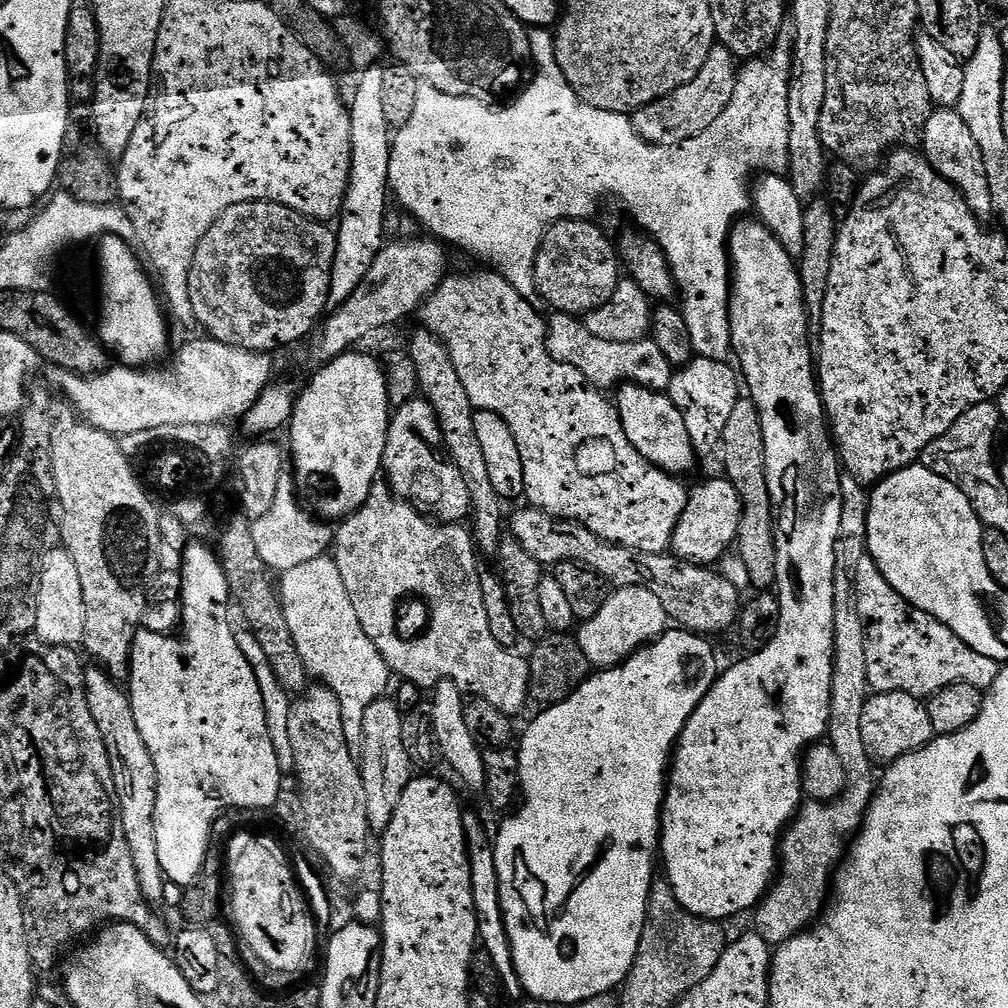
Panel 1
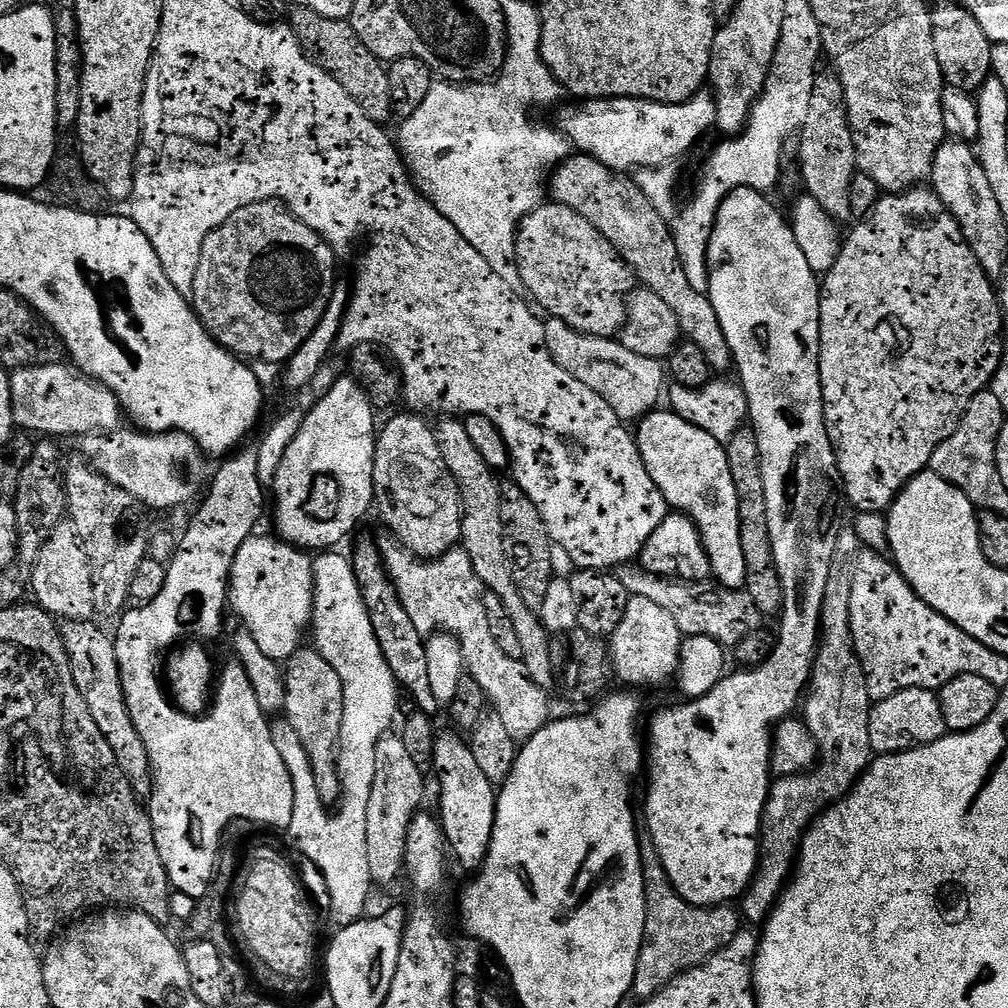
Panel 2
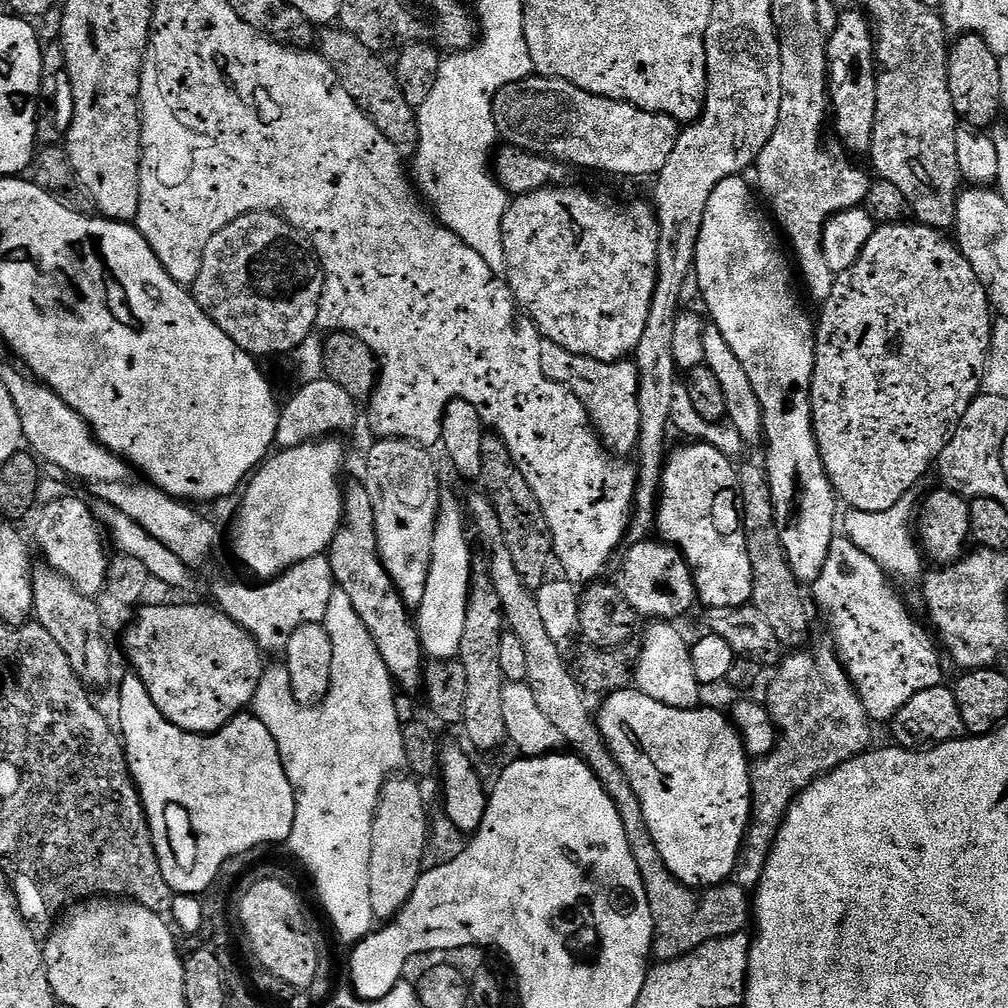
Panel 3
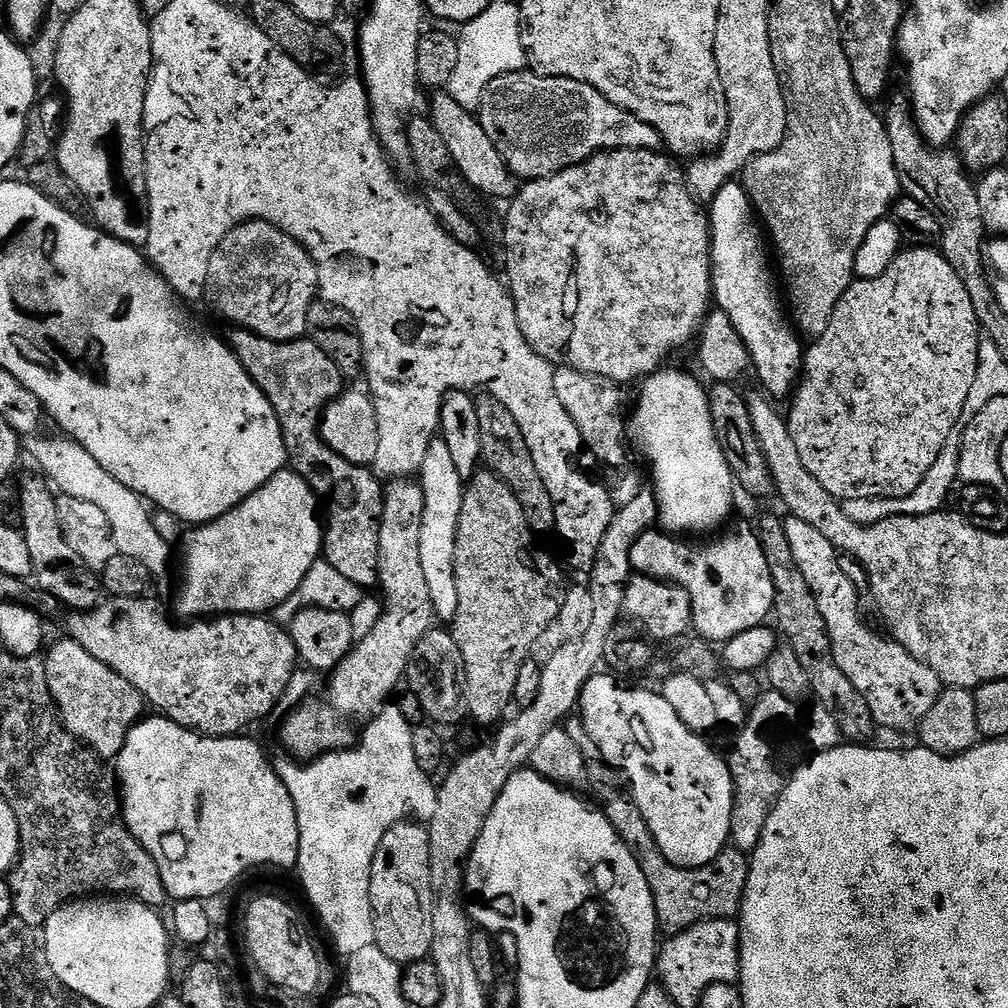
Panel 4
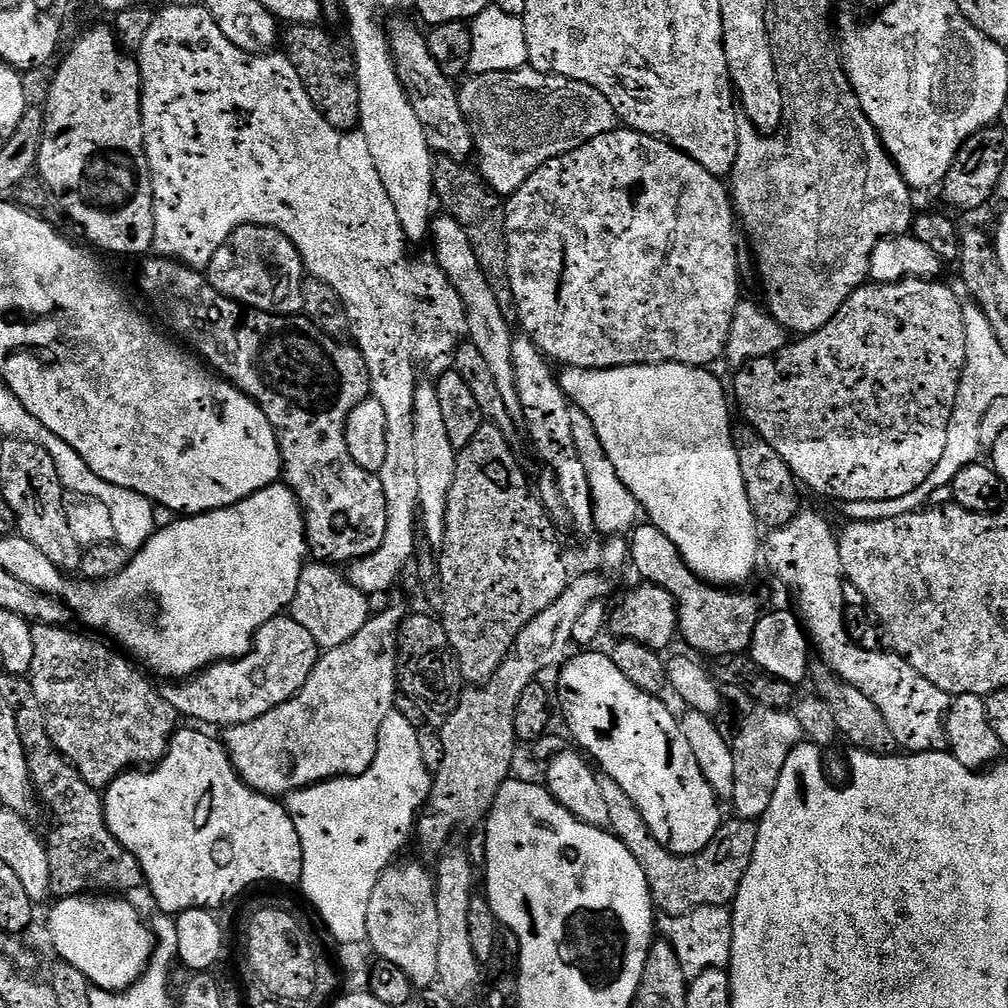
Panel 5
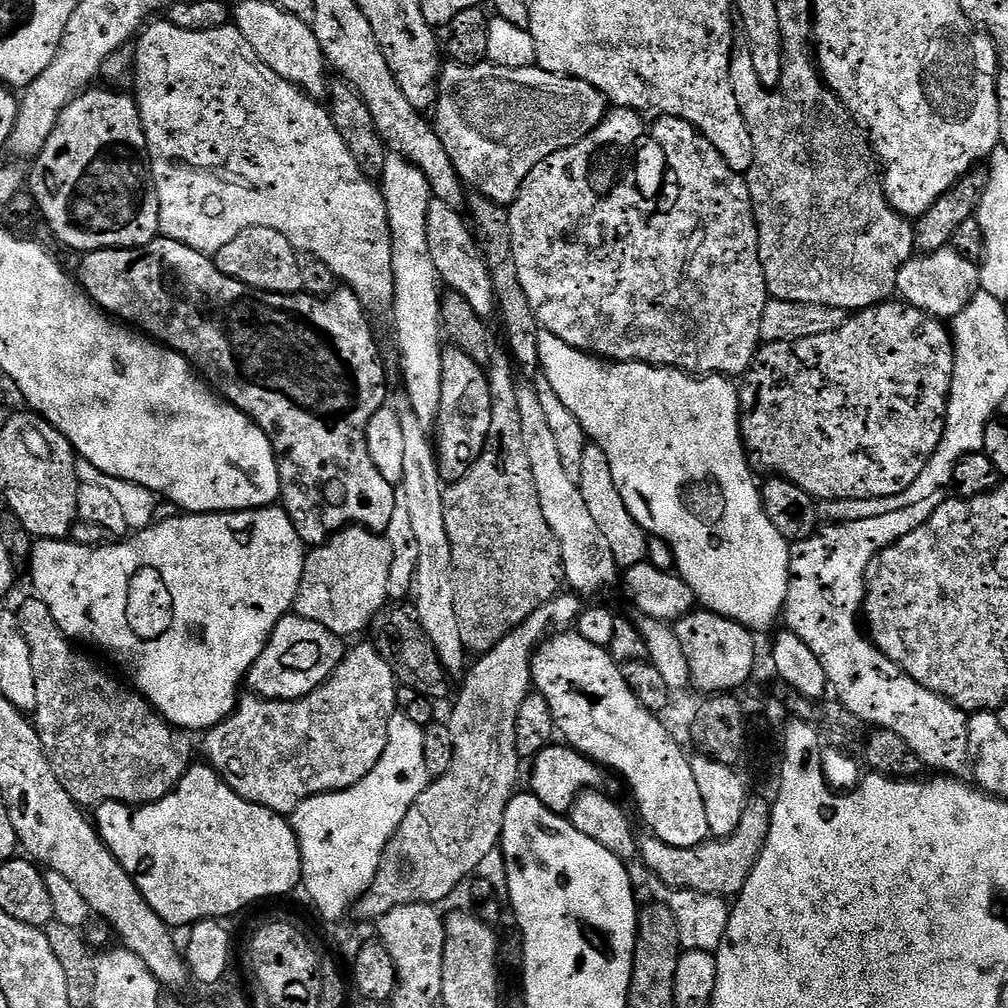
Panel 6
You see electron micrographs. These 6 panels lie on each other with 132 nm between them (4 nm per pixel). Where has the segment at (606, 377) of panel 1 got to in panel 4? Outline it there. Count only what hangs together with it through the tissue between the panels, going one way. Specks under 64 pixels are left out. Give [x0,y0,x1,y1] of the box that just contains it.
[551,366,641,506]

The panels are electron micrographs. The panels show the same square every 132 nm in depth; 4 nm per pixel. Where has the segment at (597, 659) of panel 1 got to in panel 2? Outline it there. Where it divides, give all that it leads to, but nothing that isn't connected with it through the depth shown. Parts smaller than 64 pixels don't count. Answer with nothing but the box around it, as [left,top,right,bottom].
[610,596,682,686]

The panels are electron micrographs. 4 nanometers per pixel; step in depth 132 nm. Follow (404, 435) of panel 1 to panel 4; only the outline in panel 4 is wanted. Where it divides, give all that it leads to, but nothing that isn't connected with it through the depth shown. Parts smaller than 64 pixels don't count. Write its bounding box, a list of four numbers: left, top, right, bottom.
[280,478,434,762]

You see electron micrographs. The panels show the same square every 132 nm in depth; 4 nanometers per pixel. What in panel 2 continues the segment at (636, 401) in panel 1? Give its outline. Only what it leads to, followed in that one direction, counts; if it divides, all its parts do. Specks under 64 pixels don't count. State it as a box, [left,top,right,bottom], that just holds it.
[634,411,746,589]

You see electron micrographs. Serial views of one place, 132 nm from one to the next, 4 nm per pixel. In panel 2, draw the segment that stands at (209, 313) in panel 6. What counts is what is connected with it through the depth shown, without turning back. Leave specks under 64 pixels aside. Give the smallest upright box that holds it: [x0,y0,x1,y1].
[350,539,442,717]

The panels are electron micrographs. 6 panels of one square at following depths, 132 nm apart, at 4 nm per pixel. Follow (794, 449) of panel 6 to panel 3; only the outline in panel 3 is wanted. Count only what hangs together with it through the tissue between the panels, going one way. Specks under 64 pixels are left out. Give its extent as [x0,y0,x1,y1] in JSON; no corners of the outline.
[812,222,994,512]

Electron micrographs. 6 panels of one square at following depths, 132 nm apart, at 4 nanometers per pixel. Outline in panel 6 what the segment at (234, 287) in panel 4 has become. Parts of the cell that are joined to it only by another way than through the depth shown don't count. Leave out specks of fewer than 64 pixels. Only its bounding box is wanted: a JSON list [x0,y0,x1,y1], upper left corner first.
[214,228,302,294]

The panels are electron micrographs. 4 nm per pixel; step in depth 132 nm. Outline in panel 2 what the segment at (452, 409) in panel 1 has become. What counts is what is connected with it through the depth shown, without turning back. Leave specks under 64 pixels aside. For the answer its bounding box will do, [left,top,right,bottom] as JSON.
[434,419,558,690]

